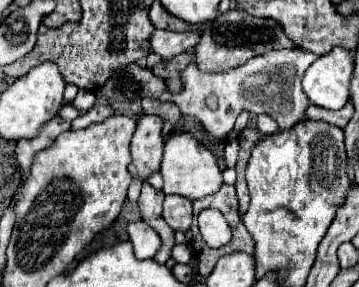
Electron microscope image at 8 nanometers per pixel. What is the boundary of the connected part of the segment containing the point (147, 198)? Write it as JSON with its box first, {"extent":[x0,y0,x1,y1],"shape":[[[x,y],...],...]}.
{"extent":[138,182,174,264],"shape":[[[144,182],[142,184],[142,194],[138,198],[138,206],[140,206],[142,220],[146,224],[150,224],[162,240],[162,246],[154,256],[154,260],[158,264],[164,264],[170,258],[172,248],[174,248],[174,230],[162,218],[162,202],[164,202],[164,192],[158,192],[148,182]]]}

